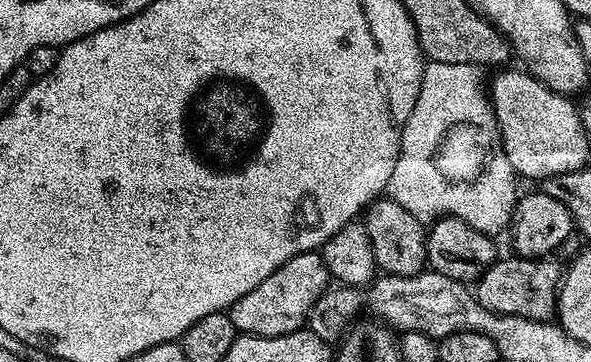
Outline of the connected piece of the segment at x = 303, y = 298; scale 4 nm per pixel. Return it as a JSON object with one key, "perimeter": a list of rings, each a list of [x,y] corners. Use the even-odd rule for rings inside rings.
{"perimeter":[[[320,251],[295,254],[295,258],[283,262],[271,278],[263,278],[255,290],[243,294],[243,298],[239,298],[239,302],[232,304],[227,311],[238,333],[247,336],[286,336],[306,327],[315,302],[319,302],[330,284],[331,277]]]}

